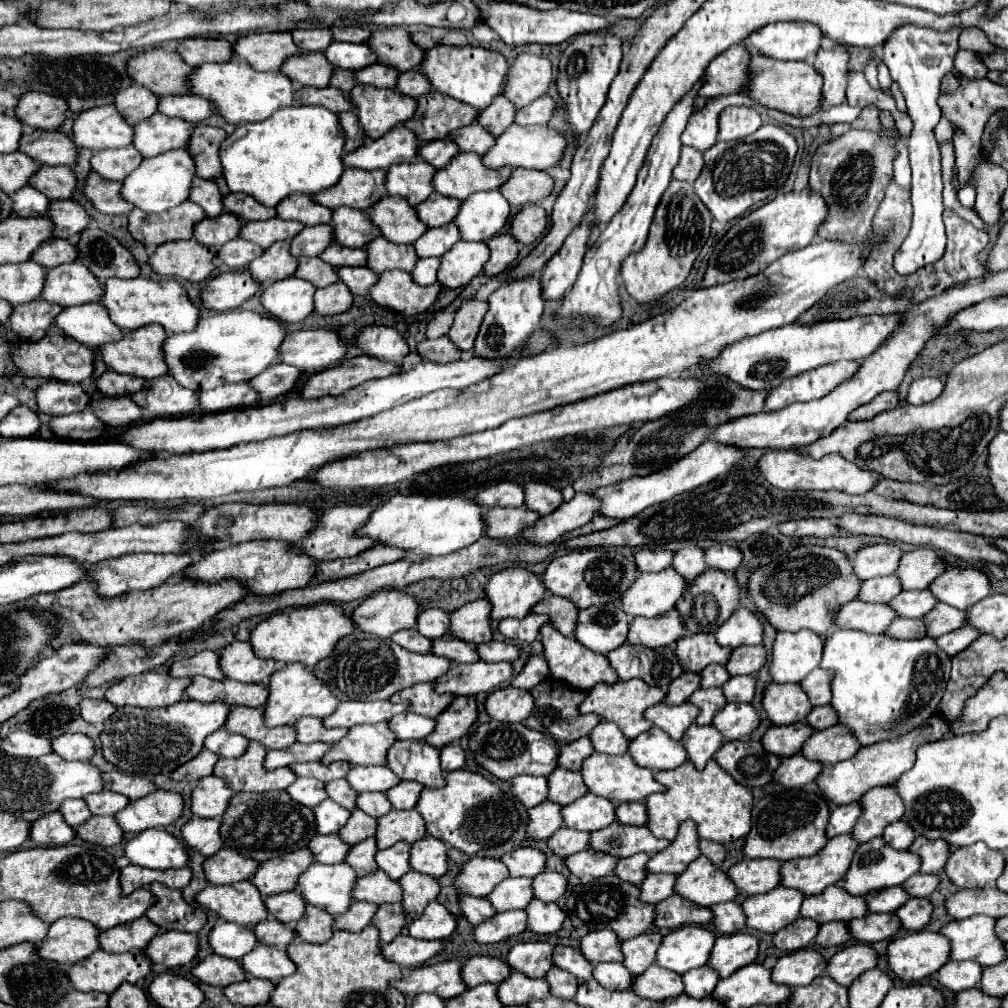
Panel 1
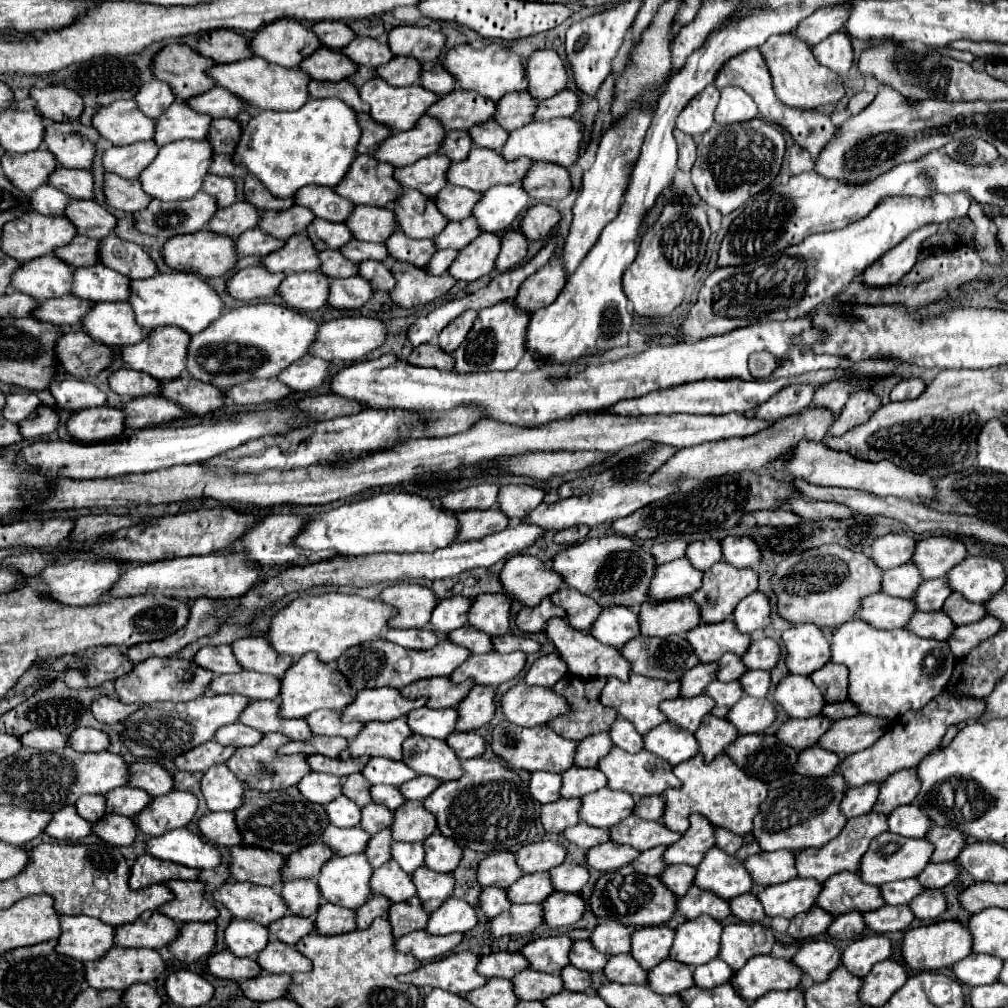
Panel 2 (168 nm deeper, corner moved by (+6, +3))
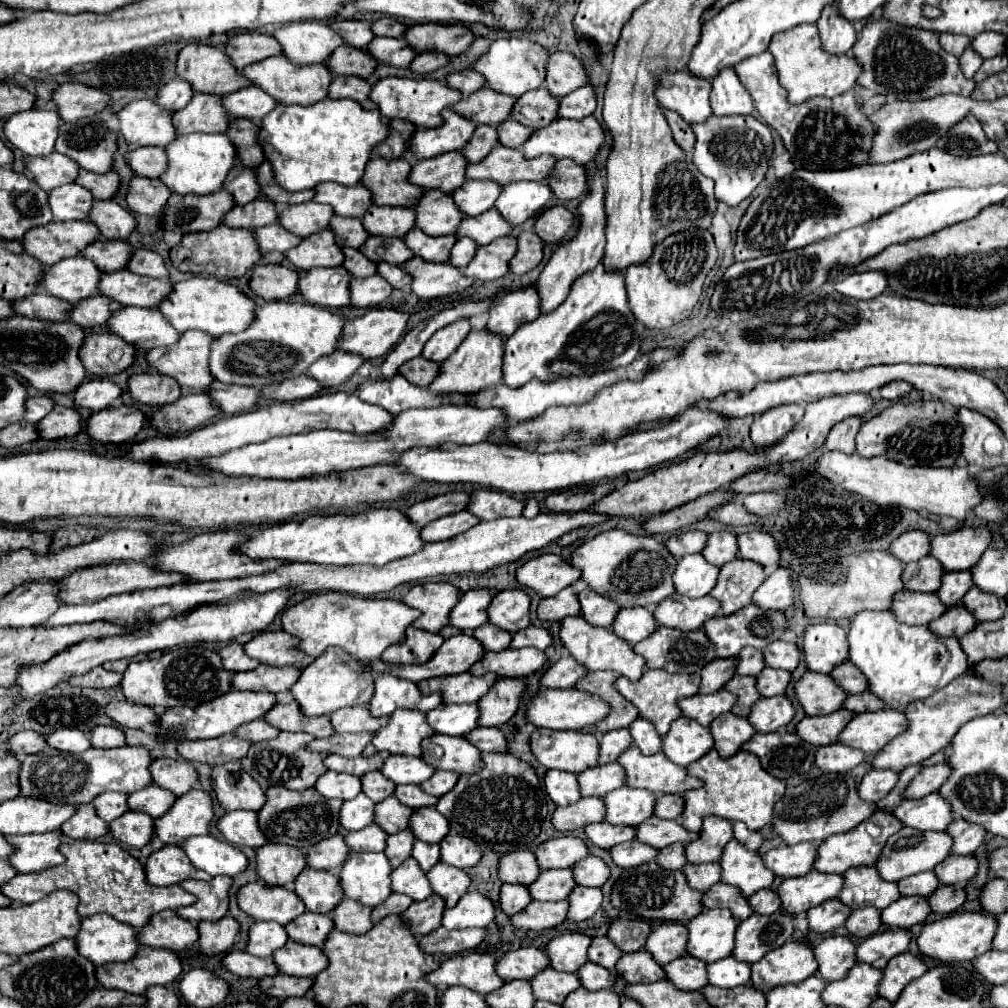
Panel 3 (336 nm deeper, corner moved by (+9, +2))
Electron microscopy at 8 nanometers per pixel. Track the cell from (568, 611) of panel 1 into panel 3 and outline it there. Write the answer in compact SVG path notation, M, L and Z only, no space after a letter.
M583 590L579 592L579 602L583 608L583 616L593 626L611 628L619 606L613 600L607 600L605 596L599 596L595 590Z

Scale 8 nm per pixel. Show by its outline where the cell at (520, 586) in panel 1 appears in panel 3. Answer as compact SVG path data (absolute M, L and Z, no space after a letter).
M541 554L517 570L517 580L543 598L559 594L579 578L581 572L559 554Z

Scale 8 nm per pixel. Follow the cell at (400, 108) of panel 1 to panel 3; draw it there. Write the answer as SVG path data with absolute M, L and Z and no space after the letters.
M383 78L371 90L371 100L377 104L383 116L387 118L403 118L413 122L417 128L437 128L443 124L441 112L445 108L455 106L463 94L459 90L449 88L445 82L431 80L431 78Z

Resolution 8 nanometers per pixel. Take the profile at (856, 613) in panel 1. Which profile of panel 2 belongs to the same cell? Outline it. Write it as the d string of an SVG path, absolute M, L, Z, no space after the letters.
M874 593L862 599L856 617L864 619L872 627L878 629L898 629L908 623L912 613L916 611L910 599L890 597L886 593Z

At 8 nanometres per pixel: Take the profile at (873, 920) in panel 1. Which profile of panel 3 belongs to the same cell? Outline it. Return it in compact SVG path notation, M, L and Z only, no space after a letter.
M903 896L895 904L887 906L883 910L883 924L891 928L911 928L915 924L925 922L925 918L931 914L929 900L923 896Z

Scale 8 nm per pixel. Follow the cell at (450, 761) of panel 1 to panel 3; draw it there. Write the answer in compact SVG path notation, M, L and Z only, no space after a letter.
M475 728L471 734L467 734L471 744L475 744L481 752L505 752L507 750L507 738L499 728Z

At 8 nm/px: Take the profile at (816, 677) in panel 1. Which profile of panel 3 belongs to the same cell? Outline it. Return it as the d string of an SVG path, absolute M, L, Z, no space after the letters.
M845 662L841 666L837 666L831 676L835 678L835 682L845 688L849 694L861 694L867 690L867 678L859 672L859 668L855 668L851 662Z

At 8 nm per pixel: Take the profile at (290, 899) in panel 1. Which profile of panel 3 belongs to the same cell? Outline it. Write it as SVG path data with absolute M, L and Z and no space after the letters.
M305 868L295 880L295 892L305 902L309 912L329 914L335 904L343 900L343 890L339 888L339 876L327 870Z

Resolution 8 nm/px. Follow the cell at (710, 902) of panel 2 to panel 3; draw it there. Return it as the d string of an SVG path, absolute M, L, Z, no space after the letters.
M715 884L703 896L705 908L729 908L737 920L749 918L751 906L747 904L747 896L739 892L739 888L731 888L731 884Z

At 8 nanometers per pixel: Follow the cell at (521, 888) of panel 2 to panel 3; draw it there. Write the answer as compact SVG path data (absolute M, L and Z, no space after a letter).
M571 868L567 870L543 870L541 876L529 886L533 900L565 900L575 888Z

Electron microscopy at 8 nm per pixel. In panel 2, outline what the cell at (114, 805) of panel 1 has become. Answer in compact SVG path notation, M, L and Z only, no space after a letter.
M118 787L114 791L106 793L106 811L108 813L116 813L116 815L126 815L126 817L134 817L138 811L142 811L142 807L146 807L150 803L150 795L142 789L134 789L134 787Z

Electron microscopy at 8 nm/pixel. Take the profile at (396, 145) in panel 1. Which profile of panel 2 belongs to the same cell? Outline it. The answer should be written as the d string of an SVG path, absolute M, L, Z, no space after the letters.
M424 115L418 119L418 127L390 135L390 139L386 139L386 143L374 151L374 159L394 167L406 167L430 153L436 153L444 135L446 129L440 125L440 121Z

